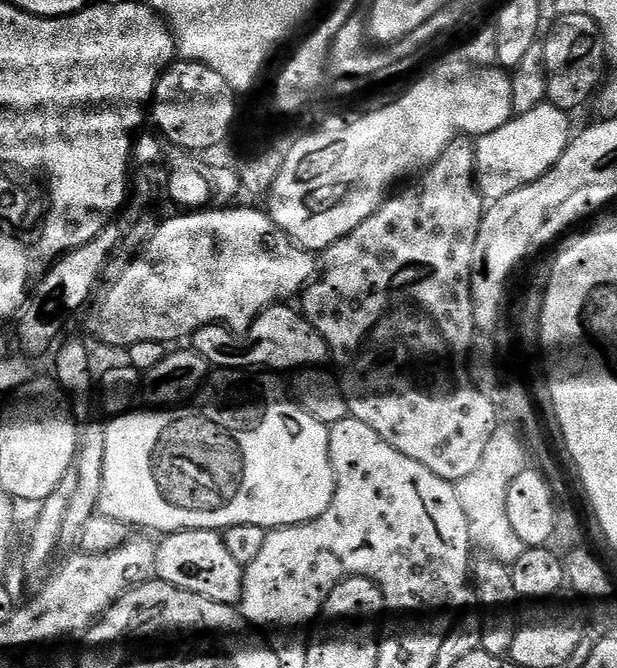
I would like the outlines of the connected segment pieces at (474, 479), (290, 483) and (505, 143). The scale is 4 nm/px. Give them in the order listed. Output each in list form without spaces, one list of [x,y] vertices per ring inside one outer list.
[[[498,426],[486,444],[478,468],[466,478],[455,481],[455,494],[462,505],[463,513],[467,516],[473,545],[479,551],[484,551],[481,553],[489,559],[505,566],[516,562],[526,547],[514,532],[506,511],[506,495],[509,493],[510,483],[514,482],[518,474],[527,471],[526,458],[528,451],[521,437],[509,427]]]
[[[228,370],[216,375],[211,377],[210,383],[203,389],[204,396],[208,399],[205,404],[192,404],[189,408],[172,406],[167,410],[148,410],[152,412],[128,412],[125,416],[116,416],[109,422],[108,429],[104,432],[104,446],[102,445],[101,474],[103,480],[98,507],[99,515],[109,516],[118,522],[126,522],[129,526],[136,527],[137,524],[140,528],[153,528],[154,531],[160,532],[159,534],[167,534],[184,532],[188,528],[223,530],[230,526],[242,526],[243,524],[262,526],[265,530],[285,528],[291,524],[305,524],[316,520],[327,510],[336,489],[336,475],[332,469],[328,449],[329,425],[319,424],[309,412],[305,412],[300,407],[291,395],[288,397],[276,385],[275,375],[253,374],[248,370]]]
[[[545,102],[534,110],[513,115],[506,126],[498,126],[498,130],[479,137],[474,144],[476,185],[485,201],[506,198],[506,194],[514,194],[514,190],[545,176],[572,141],[574,127],[568,120],[569,113]]]

